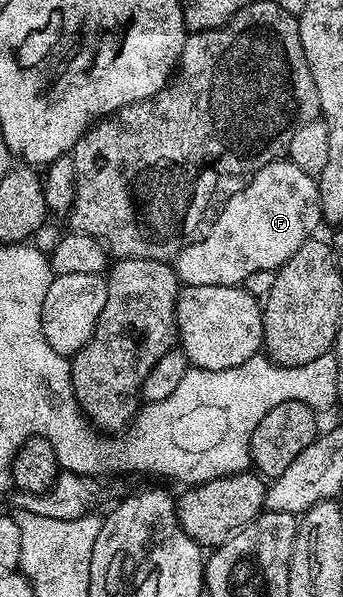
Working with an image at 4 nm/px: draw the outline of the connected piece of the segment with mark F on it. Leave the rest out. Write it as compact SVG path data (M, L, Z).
M289 160L260 168L248 185L227 199L210 231L187 244L172 260L182 286L242 286L252 272L276 272L300 244L315 237L314 229L324 222L315 177Z

